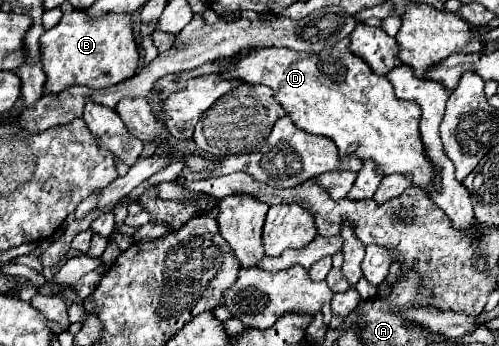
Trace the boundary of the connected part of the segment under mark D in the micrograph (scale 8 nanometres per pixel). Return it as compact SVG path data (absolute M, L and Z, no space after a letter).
M345 39L337 43L337 47L317 55L293 49L261 47L239 57L237 67L233 71L223 71L221 77L237 77L245 83L269 85L293 123L311 135L333 139L341 157L347 157L347 149L357 145L355 155L359 159L375 161L377 173L409 173L415 187L423 191L427 191L427 187L435 187L441 191L439 169L427 157L421 141L421 107L413 101L397 99L391 83L373 73L363 59L347 51L347 45L349 43Z

